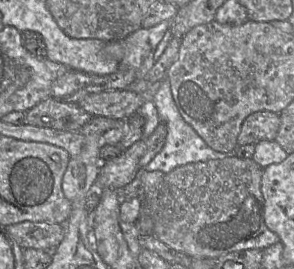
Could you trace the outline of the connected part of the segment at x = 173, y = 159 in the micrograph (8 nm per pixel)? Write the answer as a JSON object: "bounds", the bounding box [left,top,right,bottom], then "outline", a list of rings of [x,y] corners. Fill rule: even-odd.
{"bounds":[142,79,236,174],"outline":[[[164,79],[161,82],[152,101],[157,109],[160,121],[166,125],[167,136],[161,151],[142,169],[143,171],[161,171],[167,174],[175,168],[189,163],[236,157],[236,152],[234,150],[221,153],[211,149],[197,132],[182,118],[174,103],[168,79]]]}

